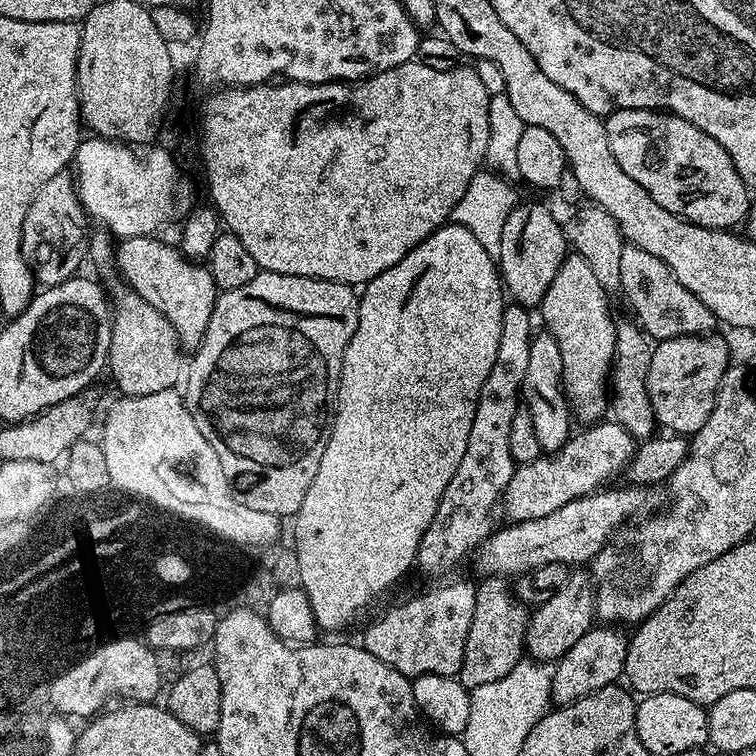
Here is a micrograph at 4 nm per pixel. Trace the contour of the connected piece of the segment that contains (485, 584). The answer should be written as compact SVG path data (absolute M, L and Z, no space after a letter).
M486 576L476 584L474 618L470 618L470 634L466 634L466 650L462 650L459 681L469 690L488 682L497 682L519 664L530 623L527 607L516 599L509 581L503 576Z

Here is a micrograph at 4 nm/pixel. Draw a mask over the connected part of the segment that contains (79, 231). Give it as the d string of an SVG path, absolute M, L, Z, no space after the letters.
M67 171L54 174L42 190L30 202L30 210L26 210L26 222L22 222L22 254L32 266L32 275L41 285L51 286L71 280L81 271L80 263L85 263L88 254L88 242L90 239L90 217L84 211L80 201L80 191L76 189L75 179Z

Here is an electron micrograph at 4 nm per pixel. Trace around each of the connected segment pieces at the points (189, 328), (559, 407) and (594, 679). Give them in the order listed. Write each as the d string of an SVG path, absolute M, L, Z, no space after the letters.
M151 235L121 239L116 244L116 267L124 283L146 298L146 302L174 326L181 345L194 350L202 342L206 326L210 326L210 314L214 314L216 283L203 263L185 256L175 243L156 239L160 238Z
M547 332L537 333L531 342L529 365L520 391L522 407L530 410L534 418L534 431L538 437L538 446L545 453L557 452L568 441L573 431L574 417L570 411L568 399L564 396L562 374L562 354L554 338Z
M593 626L566 654L555 661L552 670L552 704L559 706L569 704L578 698L586 698L586 694L594 694L594 690L602 690L606 686L617 683L624 676L624 663L629 637L623 636L616 626Z

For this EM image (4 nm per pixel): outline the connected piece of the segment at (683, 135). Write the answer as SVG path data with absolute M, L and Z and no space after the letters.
M627 108L610 113L604 120L606 126L606 138L610 138L610 151L614 154L614 162L662 206L662 210L670 210L670 214L681 216L692 224L703 228L735 229L735 224L745 223L750 201L750 189L742 182L730 154L710 138L698 126L686 122L680 116L674 116L671 112L653 110L651 108Z

